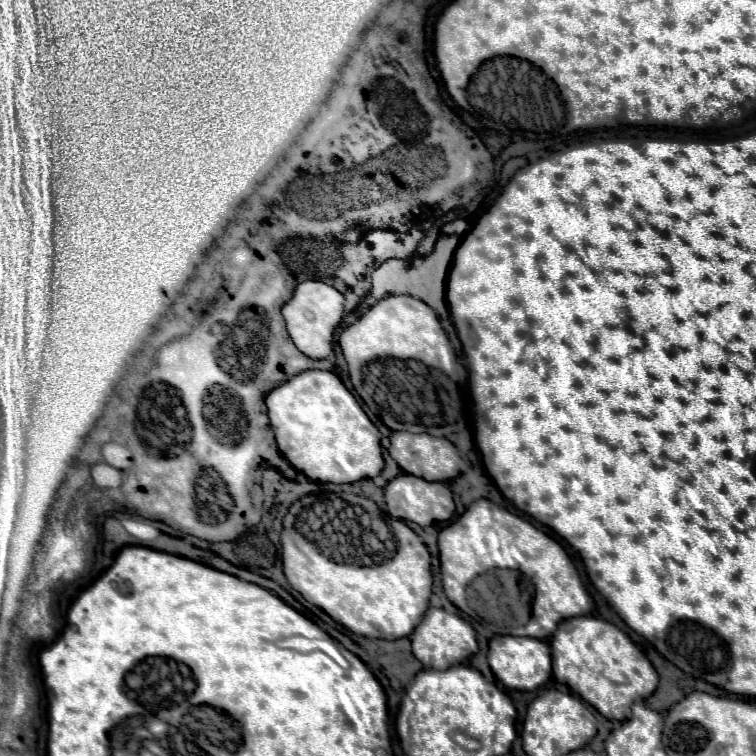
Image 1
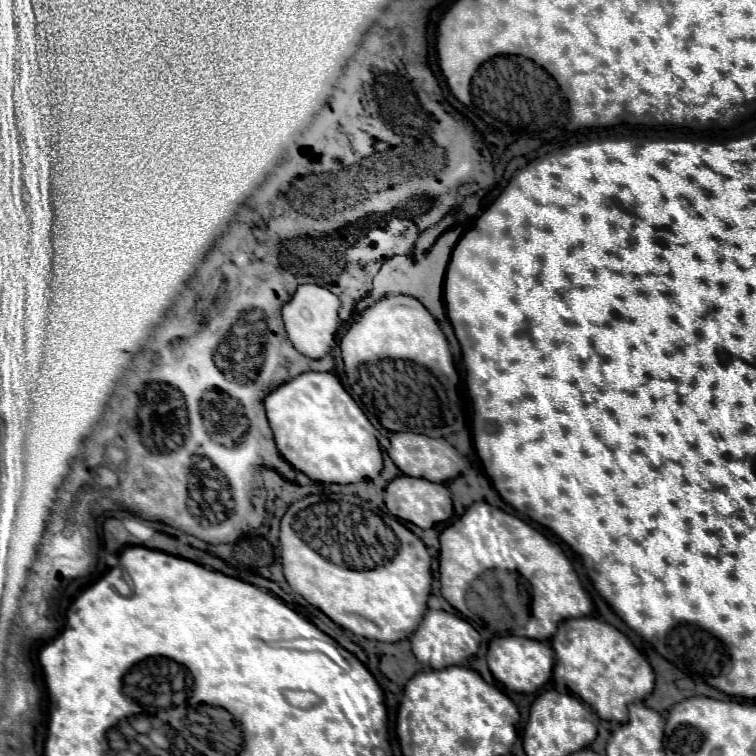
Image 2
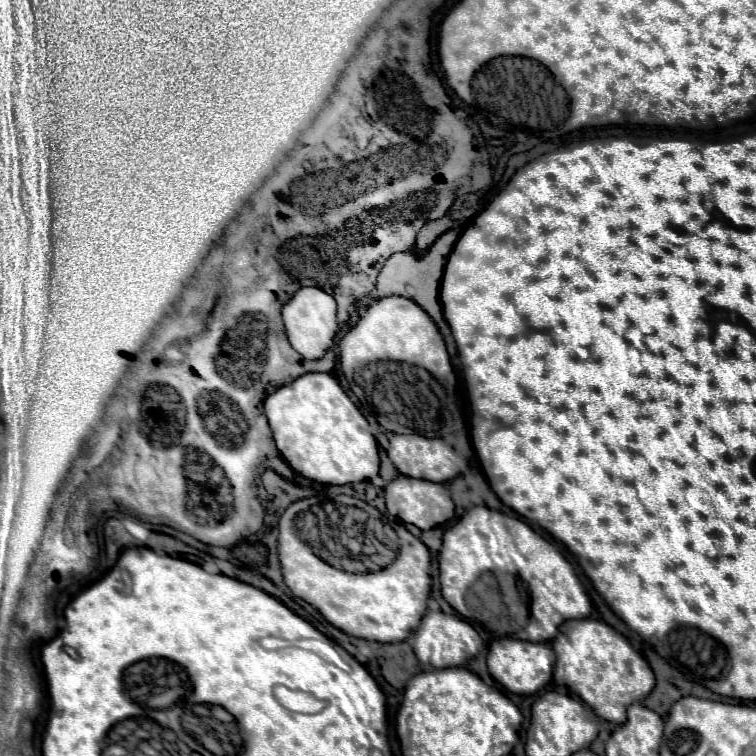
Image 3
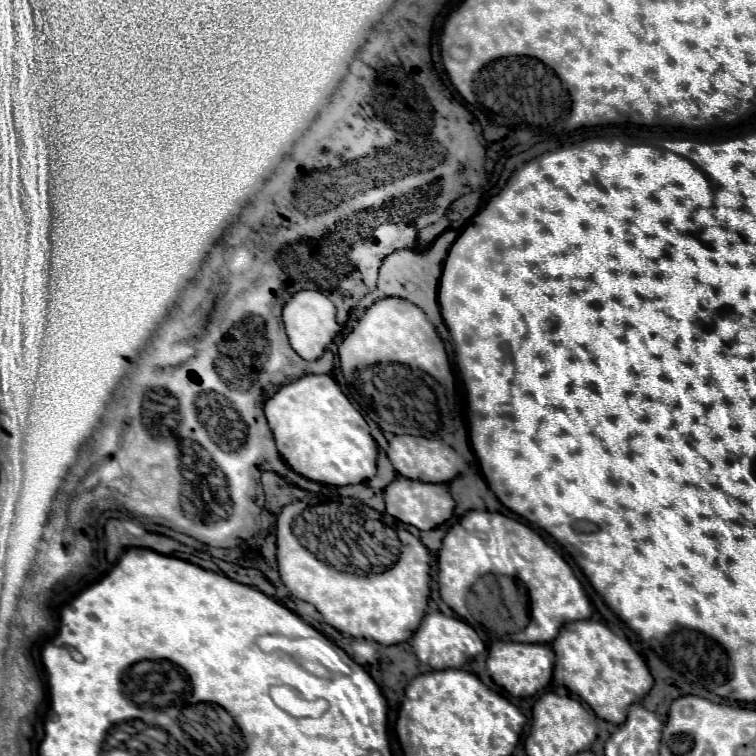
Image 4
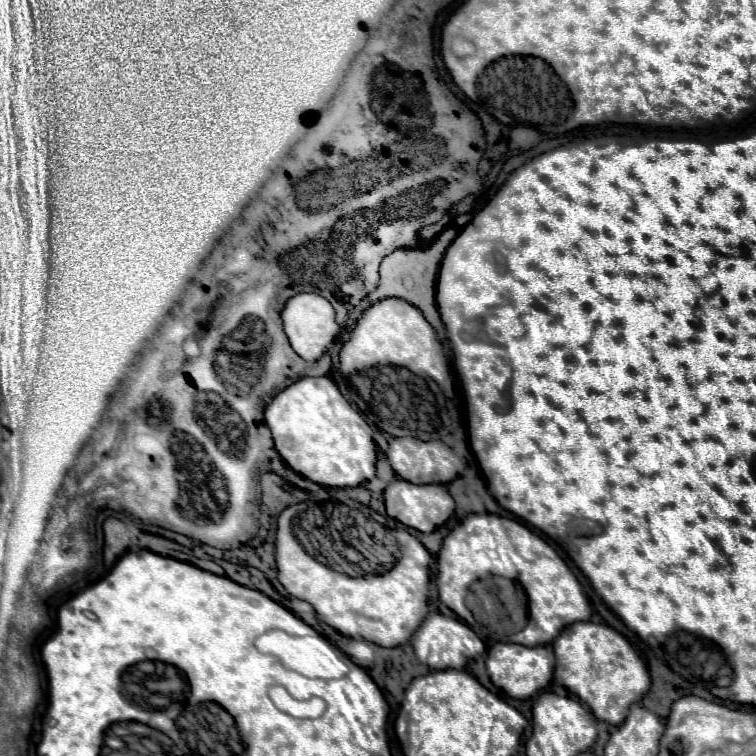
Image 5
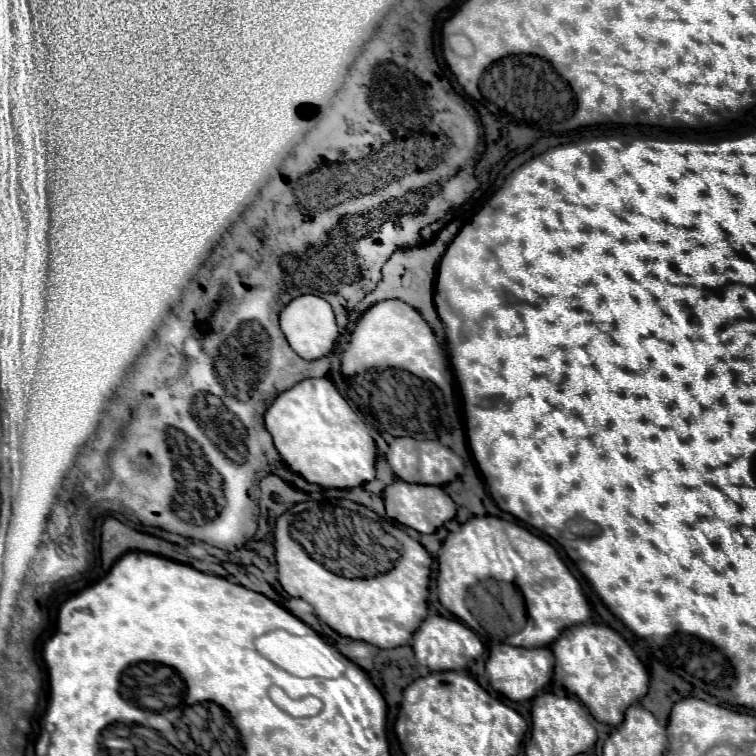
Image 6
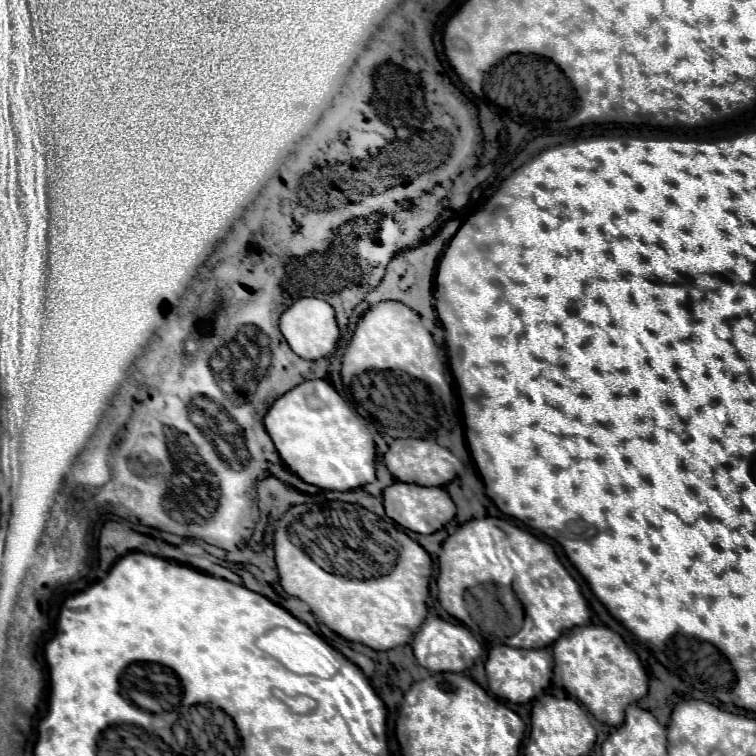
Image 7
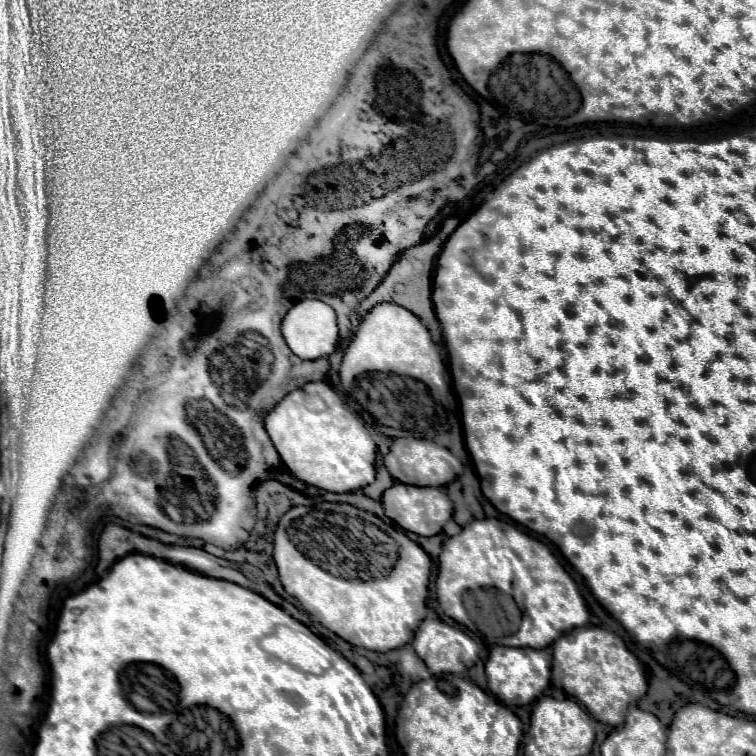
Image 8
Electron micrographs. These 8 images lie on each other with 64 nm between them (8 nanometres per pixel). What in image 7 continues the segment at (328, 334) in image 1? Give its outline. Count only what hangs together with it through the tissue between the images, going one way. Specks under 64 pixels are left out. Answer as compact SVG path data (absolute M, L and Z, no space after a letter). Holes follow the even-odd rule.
M300 298L284 310L280 318L280 330L290 348L304 360L326 358L334 352L338 342L338 326L334 320L334 308L320 298Z

